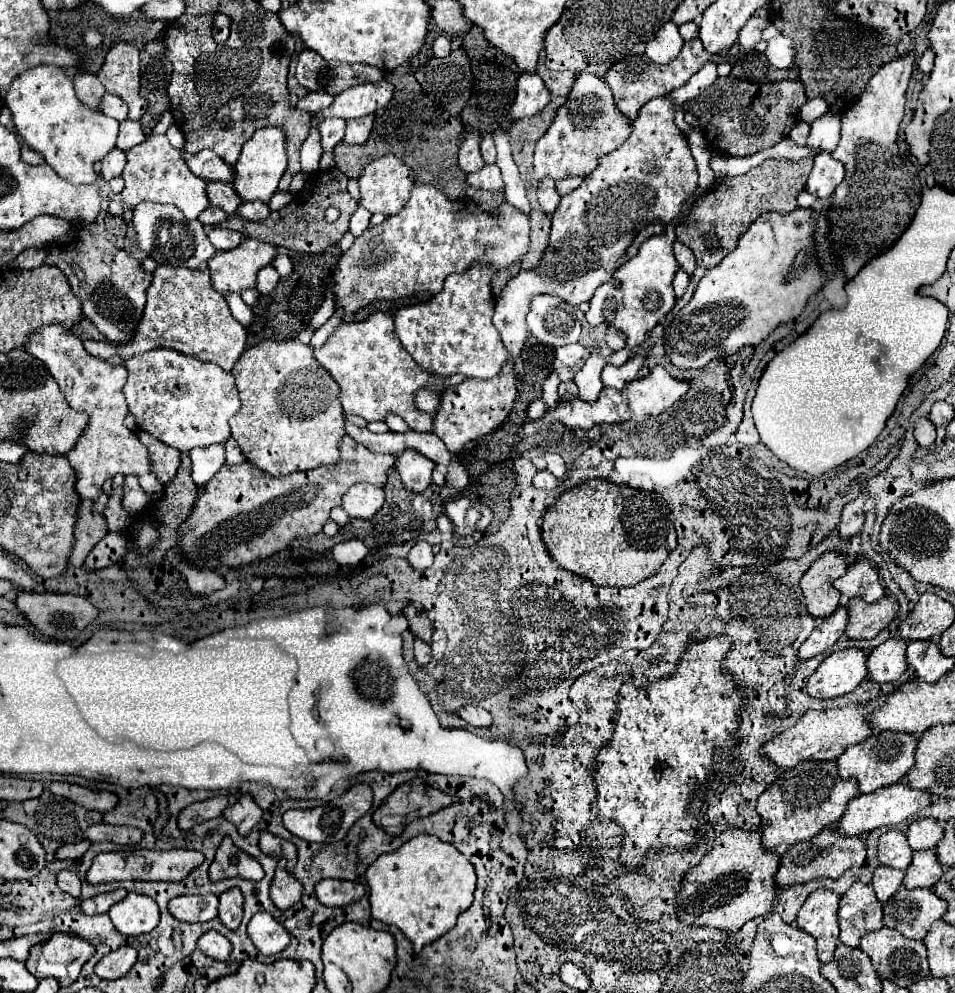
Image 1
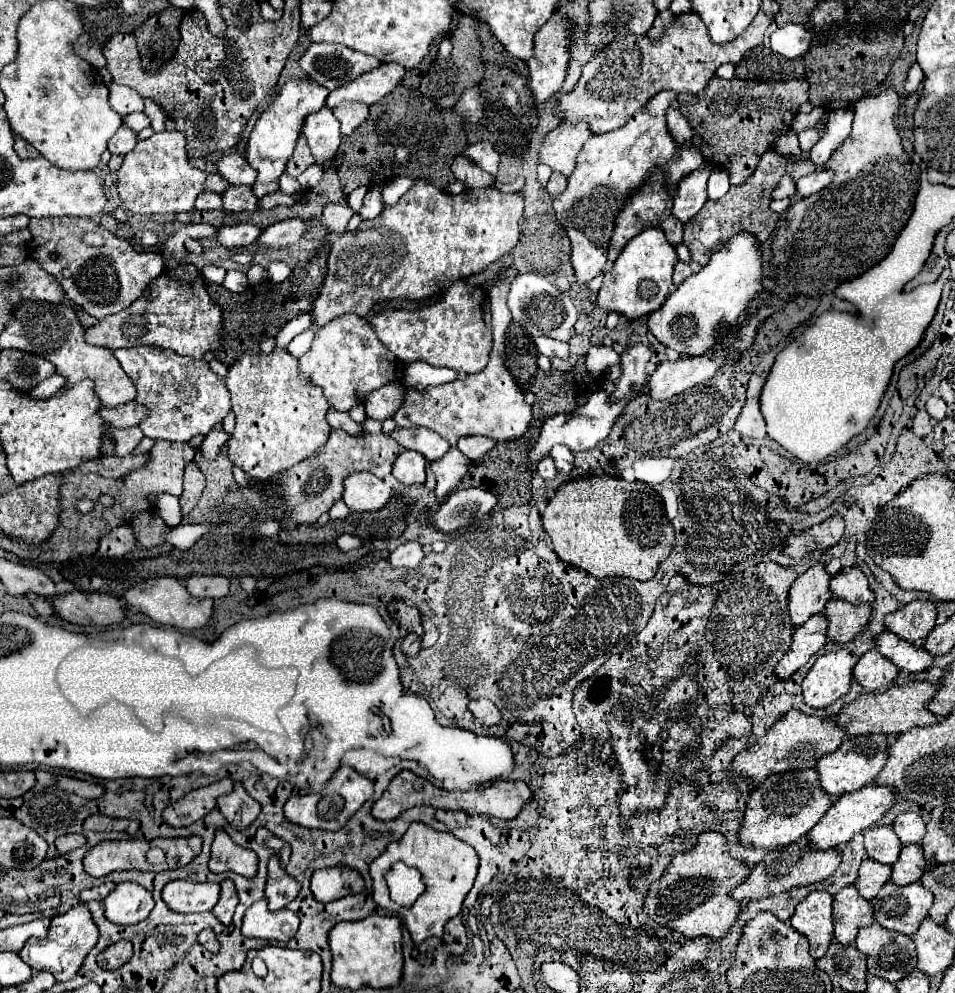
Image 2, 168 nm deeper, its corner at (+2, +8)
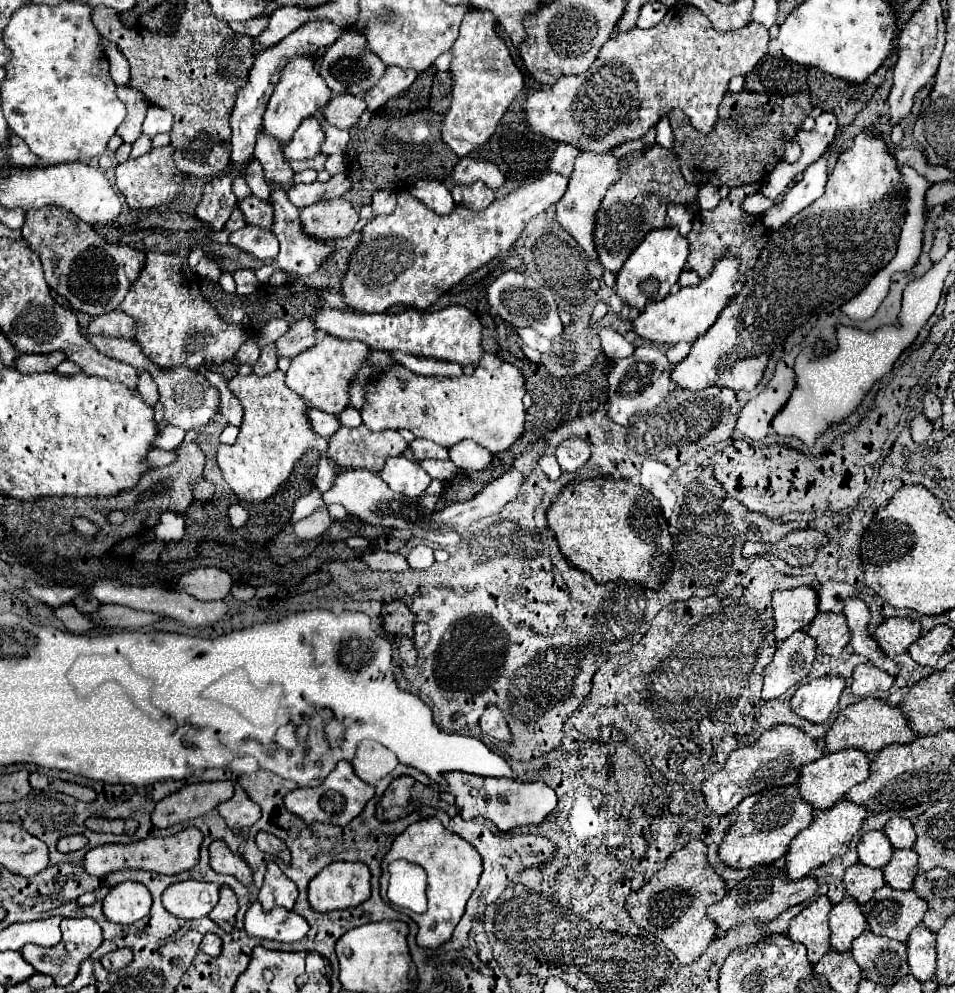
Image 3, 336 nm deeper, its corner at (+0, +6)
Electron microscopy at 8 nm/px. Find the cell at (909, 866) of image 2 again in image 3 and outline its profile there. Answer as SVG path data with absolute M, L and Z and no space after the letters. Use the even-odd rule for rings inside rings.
M895 849L891 861L883 867L885 883L893 889L911 889L917 877L919 855L913 849Z

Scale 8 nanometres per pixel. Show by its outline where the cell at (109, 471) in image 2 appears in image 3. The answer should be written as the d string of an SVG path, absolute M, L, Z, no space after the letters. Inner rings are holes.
M149 449L147 457L145 457L145 463L149 465L149 469L155 469L155 467L165 467L165 465L169 465L173 459L175 459L175 453L173 453L173 451Z

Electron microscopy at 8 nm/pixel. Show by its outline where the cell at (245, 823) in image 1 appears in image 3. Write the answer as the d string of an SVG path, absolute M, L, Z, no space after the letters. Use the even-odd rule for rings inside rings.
M235 785L235 795L229 801L221 803L217 807L217 811L233 831L241 831L243 827L251 827L261 817L259 805L253 803L239 785Z

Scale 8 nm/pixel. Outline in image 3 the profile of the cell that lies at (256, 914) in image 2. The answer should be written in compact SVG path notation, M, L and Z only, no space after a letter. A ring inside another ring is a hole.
M255 901L245 913L245 931L249 937L293 943L309 931L309 925L295 911L273 909L265 913L261 903Z

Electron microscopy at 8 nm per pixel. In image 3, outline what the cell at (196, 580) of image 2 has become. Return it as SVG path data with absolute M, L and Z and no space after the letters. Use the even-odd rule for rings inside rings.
M203 567L203 569L193 569L189 573L185 573L179 583L177 589L193 595L195 599L201 601L219 601L225 599L231 591L231 575L217 569L217 567Z

